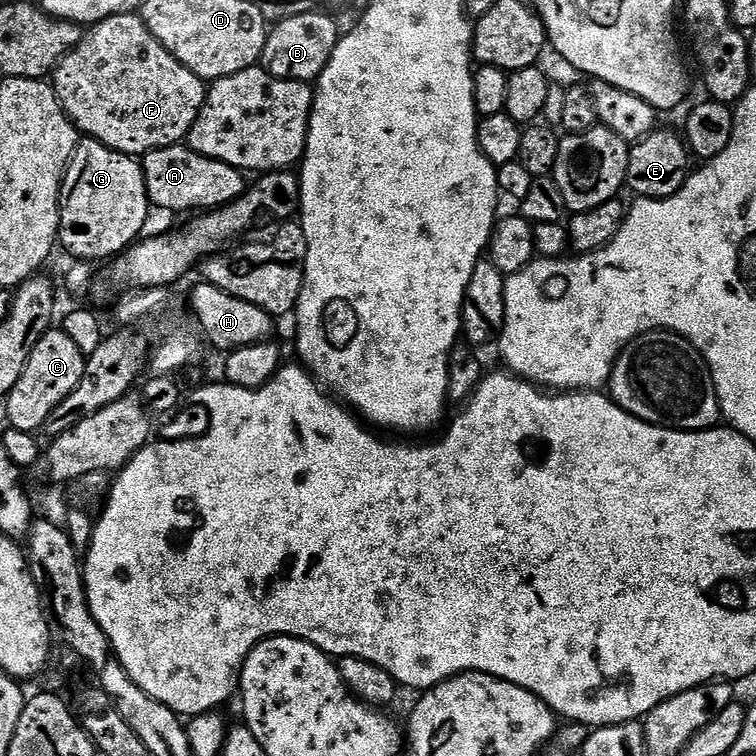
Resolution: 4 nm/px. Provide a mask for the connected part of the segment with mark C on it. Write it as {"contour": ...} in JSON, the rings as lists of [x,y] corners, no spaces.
{"contour":[[[49,330],[34,346],[26,370],[22,370],[22,378],[18,378],[18,386],[6,397],[8,424],[18,431],[39,433],[46,418],[50,418],[52,411],[82,382],[85,359],[82,350],[74,346],[74,341],[63,330]]]}

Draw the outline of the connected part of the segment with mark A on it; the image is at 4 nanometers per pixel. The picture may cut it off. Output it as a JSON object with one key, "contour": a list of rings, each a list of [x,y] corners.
{"contour":[[[184,142],[148,152],[142,158],[142,167],[149,205],[164,212],[215,210],[239,200],[246,191],[246,176],[240,169],[206,158]]]}

